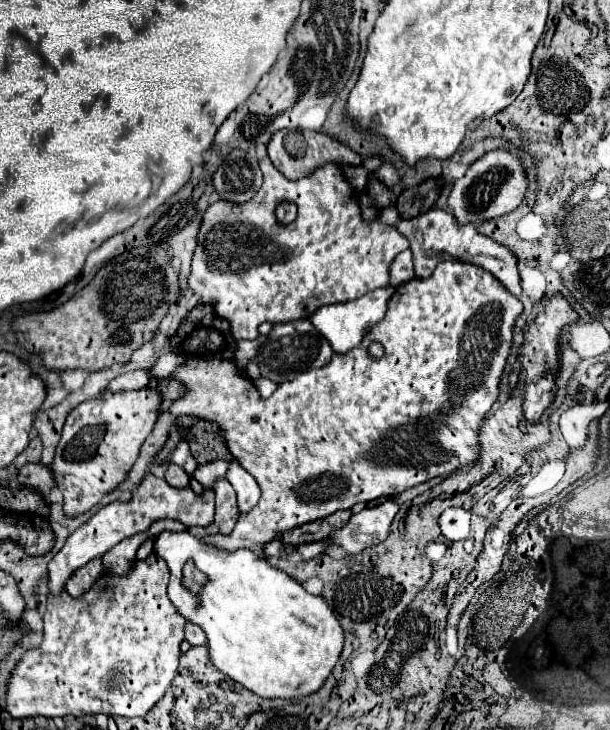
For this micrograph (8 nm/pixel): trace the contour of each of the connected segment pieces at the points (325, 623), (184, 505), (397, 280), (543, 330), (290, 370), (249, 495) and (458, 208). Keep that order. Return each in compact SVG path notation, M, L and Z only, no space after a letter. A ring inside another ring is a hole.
M162 531L154 539L154 553L162 557L170 567L168 597L172 605L186 621L198 625L206 633L208 657L222 673L244 685L248 691L268 699L304 697L316 693L322 687L332 667L336 665L344 643L342 627L322 597L310 595L296 579L272 567L266 559L256 557L250 549L222 551L220 547L202 543L190 533ZM186 561L194 561L194 565L208 577L196 595L184 587L182 567Z
M148 475L140 487L136 489L132 501L128 503L110 503L102 509L98 509L84 525L80 525L64 543L64 547L52 557L52 561L48 563L48 589L50 593L62 593L68 577L84 567L88 561L92 561L94 557L102 557L108 549L112 549L116 543L120 543L122 539L146 531L150 527L152 521L156 519L176 519L182 521L184 525L192 527L192 525L210 525L214 519L214 493L212 491L204 491L202 495L194 495L192 489L176 489L166 485L164 479L158 479L154 475Z
M408 249L394 257L390 267L390 285L398 287L410 279L414 279L414 267L412 267L412 253Z
M562 295L544 299L534 323L524 331L524 345L520 349L520 367L518 373L526 383L524 393L524 415L528 421L538 421L544 409L554 403L554 375L558 371L558 337L562 327L576 321L576 313Z
M300 319L300 321L290 321L290 323L278 323L272 327L268 335L258 335L254 341L238 341L236 343L236 353L234 353L234 363L240 365L256 359L262 377L272 379L276 383L292 381L292 377L314 369L314 367L324 367L332 357L332 349L328 341L316 331L316 327L310 323L310 319Z
M230 461L226 479L230 481L234 491L238 493L238 509L240 509L240 513L250 511L260 499L260 487L258 487L256 479L238 461Z
M500 149L488 151L484 157L480 157L468 167L462 179L454 181L452 193L448 197L448 207L462 225L464 223L480 225L482 221L514 211L522 203L526 187L528 187L526 173L514 153L500 151Z

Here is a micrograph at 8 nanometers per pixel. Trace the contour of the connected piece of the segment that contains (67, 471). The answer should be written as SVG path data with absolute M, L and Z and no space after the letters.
M144 387L138 391L106 393L98 399L84 401L68 415L52 463L54 481L64 495L64 513L68 517L90 511L124 481L160 411L160 393Z

